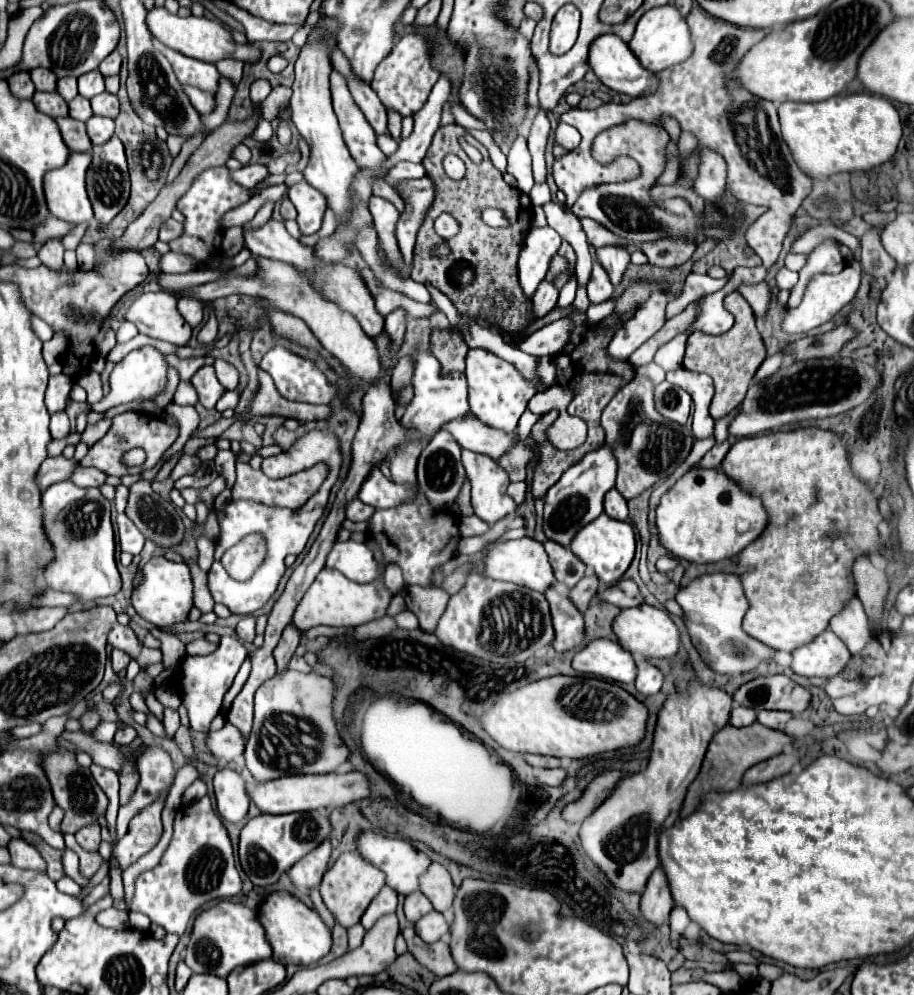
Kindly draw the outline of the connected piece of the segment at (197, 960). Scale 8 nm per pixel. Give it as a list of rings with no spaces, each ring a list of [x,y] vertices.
[[[224,899],[218,905],[202,911],[194,919],[190,943],[186,945],[184,963],[194,973],[212,973],[218,977],[226,977],[234,967],[250,965],[270,957],[272,957],[272,949],[264,937],[264,929],[258,923],[256,913],[240,903],[232,903]]]

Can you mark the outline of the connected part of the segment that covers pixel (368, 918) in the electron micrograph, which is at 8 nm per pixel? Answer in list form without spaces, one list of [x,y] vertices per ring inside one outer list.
[[[384,885],[384,887],[380,889],[380,893],[378,893],[378,895],[372,899],[372,903],[368,905],[366,913],[362,915],[362,921],[360,921],[362,927],[364,927],[364,929],[370,929],[382,915],[394,913],[394,911],[396,911],[396,901],[398,901],[396,891]]]

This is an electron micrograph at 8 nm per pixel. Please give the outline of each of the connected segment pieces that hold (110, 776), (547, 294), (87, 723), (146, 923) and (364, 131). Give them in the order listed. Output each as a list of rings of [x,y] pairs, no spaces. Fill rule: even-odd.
[[[94,763],[90,765],[90,771],[92,771],[92,777],[98,781],[102,791],[110,799],[110,805],[106,811],[106,821],[110,823],[110,835],[114,835],[114,821],[116,821],[116,813],[118,813],[118,787],[120,787],[118,785],[118,773],[104,769],[100,765],[94,765]]]
[[[542,281],[540,287],[538,287],[538,291],[532,297],[532,311],[534,311],[536,319],[540,319],[546,313],[550,313],[554,309],[556,301],[558,301],[558,289],[556,289],[556,285]]]
[[[88,709],[88,711],[80,717],[80,723],[82,723],[82,731],[92,731],[92,729],[96,729],[98,723],[100,723],[100,715],[98,715],[98,711]]]
[[[132,911],[132,913],[130,913],[130,927],[136,929],[136,931],[148,931],[148,927],[150,927],[150,919],[148,919],[144,913],[136,913],[136,911]]]
[[[332,71],[330,75],[330,91],[332,91],[332,101],[334,101],[334,111],[340,121],[340,129],[344,133],[346,147],[356,161],[358,167],[366,169],[380,169],[384,155],[376,145],[376,133],[368,125],[366,117],[354,103],[348,85],[344,83],[344,75],[338,71]]]

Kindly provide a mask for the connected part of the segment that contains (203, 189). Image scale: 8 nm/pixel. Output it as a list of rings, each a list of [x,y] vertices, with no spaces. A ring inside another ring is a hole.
[[[214,167],[214,169],[200,173],[198,179],[188,189],[188,193],[182,195],[178,201],[178,211],[182,211],[186,221],[184,221],[184,235],[178,237],[176,241],[170,241],[172,251],[188,253],[200,261],[206,261],[212,255],[212,251],[220,251],[220,245],[222,245],[220,217],[226,211],[248,201],[248,197],[250,197],[250,191],[246,187],[232,183],[228,167]]]

